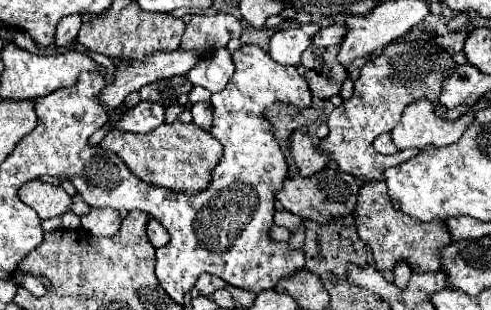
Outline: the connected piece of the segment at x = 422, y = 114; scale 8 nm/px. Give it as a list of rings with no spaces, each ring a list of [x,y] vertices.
[[[413,101],[405,107],[401,121],[391,131],[391,139],[397,149],[409,147],[443,147],[457,143],[465,129],[473,123],[475,113],[469,111],[455,121],[443,121],[437,117],[433,103],[429,101]]]

